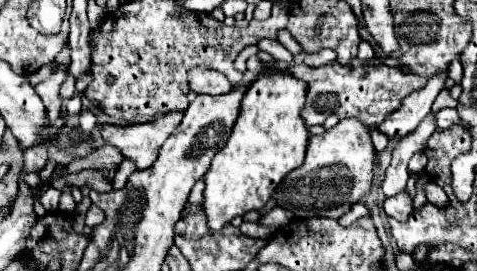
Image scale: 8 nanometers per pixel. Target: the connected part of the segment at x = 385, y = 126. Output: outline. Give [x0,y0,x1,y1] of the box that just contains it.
[378,70,448,140]

